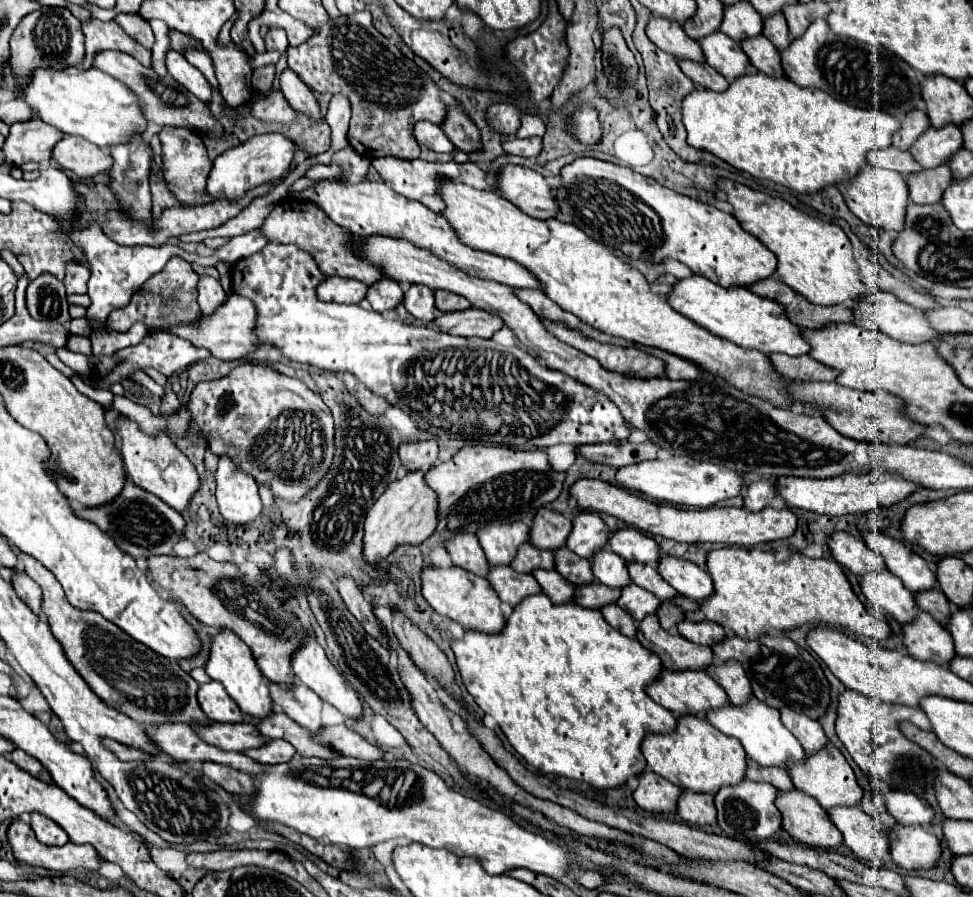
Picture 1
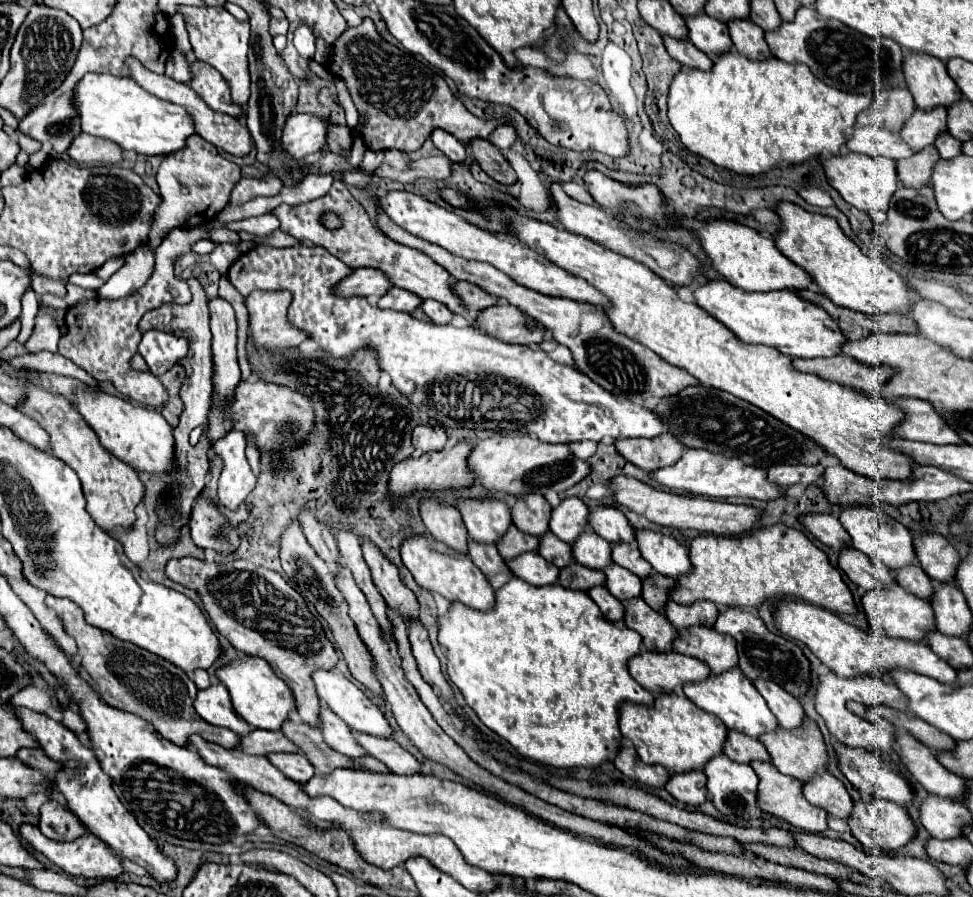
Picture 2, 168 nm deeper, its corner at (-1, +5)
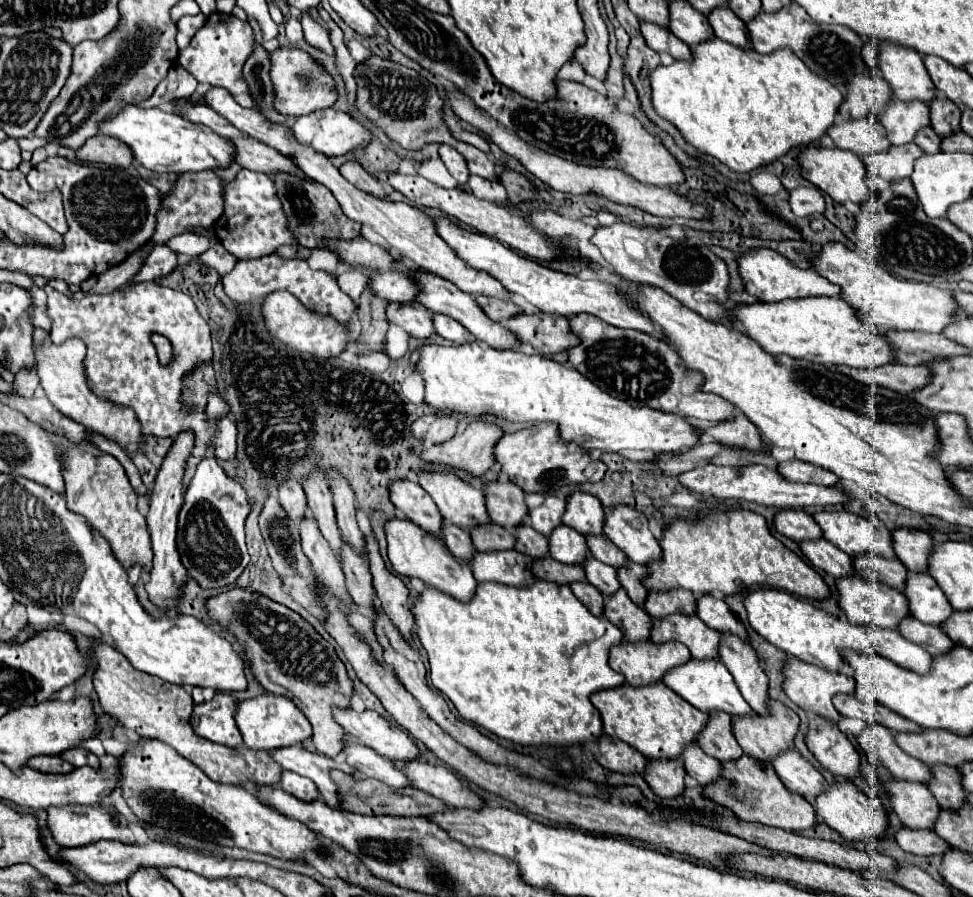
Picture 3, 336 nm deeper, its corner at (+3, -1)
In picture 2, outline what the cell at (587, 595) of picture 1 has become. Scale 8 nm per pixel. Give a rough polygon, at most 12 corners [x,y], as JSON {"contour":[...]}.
{"contour":[[569,564],[559,572],[561,586],[587,592],[603,584],[601,570]]}

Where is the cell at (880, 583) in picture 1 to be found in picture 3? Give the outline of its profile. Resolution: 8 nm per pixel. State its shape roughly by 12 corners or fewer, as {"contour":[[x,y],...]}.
{"contour":[[825,538],[801,542],[803,554],[833,578],[857,576],[851,556]]}

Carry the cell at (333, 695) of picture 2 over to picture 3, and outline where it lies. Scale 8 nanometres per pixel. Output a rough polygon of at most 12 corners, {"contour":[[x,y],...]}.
{"contour":[[333,706],[339,726],[377,754],[419,758],[415,742],[377,712]]}

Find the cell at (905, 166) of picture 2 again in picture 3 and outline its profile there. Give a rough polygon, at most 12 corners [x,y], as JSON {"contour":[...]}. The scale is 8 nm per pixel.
{"contour":[[913,142],[865,158],[866,178],[881,191],[909,178],[923,150]]}

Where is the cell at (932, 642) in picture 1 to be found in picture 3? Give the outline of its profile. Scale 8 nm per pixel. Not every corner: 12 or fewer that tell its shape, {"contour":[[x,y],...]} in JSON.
{"contour":[[867,578],[837,580],[851,624],[895,630],[907,596]]}

